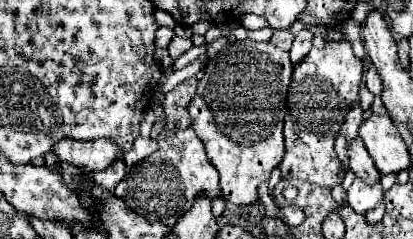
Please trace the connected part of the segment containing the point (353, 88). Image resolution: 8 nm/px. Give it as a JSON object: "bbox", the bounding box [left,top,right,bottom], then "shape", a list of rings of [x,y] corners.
{"bbox":[280,42,364,189],"shape":[[[348,42],[326,44],[322,50],[312,48],[300,66],[294,68],[288,116],[284,120],[286,154],[280,162],[282,178],[300,178],[330,189],[341,184],[343,171],[334,150],[334,136],[344,112],[358,100],[362,74],[364,62],[354,56]]]}

